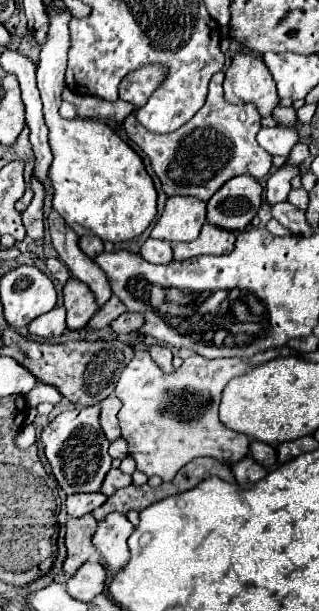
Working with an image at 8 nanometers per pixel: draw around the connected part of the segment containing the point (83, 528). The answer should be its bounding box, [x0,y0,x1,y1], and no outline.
[64,514,98,578]

